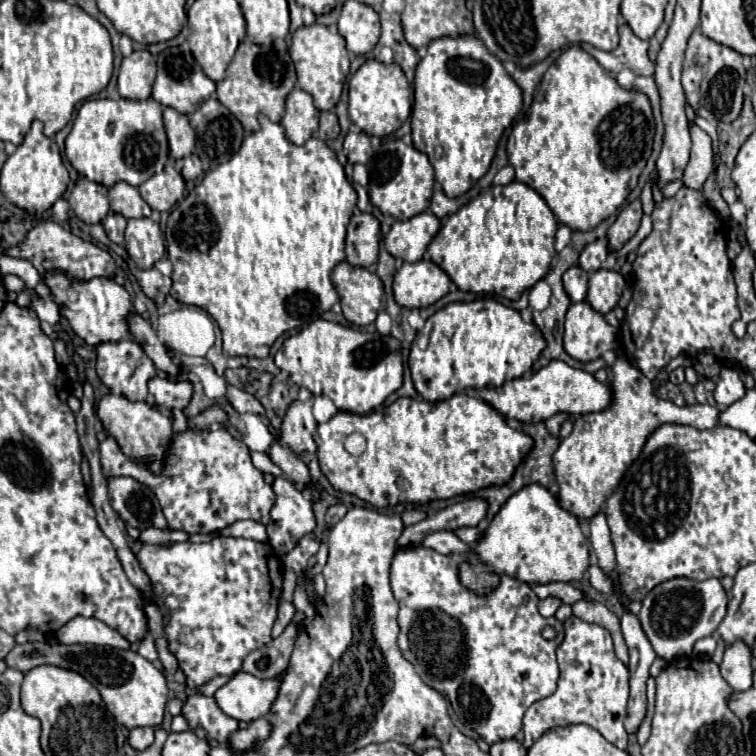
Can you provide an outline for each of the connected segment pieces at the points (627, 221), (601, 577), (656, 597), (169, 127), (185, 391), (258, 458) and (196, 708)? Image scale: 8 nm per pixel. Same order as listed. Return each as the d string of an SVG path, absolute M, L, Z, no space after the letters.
M640 199L630 201L620 215L616 217L614 225L608 229L608 243L610 249L620 249L628 239L632 239L640 227L640 219L642 219L642 203Z
M592 565L592 567L588 569L588 573L590 573L590 585L592 585L594 589L598 589L598 591L602 591L602 593L612 593L612 591L614 591L614 589L612 589L612 581L608 581L608 577L604 575L604 571L602 571L600 567Z
M676 577L654 587L646 599L642 601L642 609L638 619L642 629L646 631L654 651L664 661L672 661L676 657L686 657L692 653L692 647L698 639L710 637L720 621L726 615L726 591L722 589L718 579L692 581L686 577Z
M164 107L164 125L168 133L170 143L170 155L176 157L188 157L196 143L196 133L188 123L188 117L178 113L172 107Z
M154 377L148 383L148 389L154 395L156 405L160 405L160 407L184 409L192 397L192 385L184 383L184 381L170 381L170 379Z
M252 451L250 455L252 455L252 463L256 465L256 469L260 469L262 473L272 473L274 477L282 477L282 469L278 465L274 465L266 453Z
M202 693L190 695L186 699L182 715L188 717L190 729L196 729L200 725L206 729L208 737L216 739L218 743L226 743L228 735L238 729L238 723L220 711L214 697L206 697Z

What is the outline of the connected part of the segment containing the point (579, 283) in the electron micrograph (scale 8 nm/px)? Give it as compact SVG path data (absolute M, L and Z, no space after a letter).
M578 265L570 267L562 275L562 281L564 281L564 289L566 289L566 293L568 293L568 297L572 301L582 301L586 297L586 291L588 291L588 273L584 273L582 267L578 267Z

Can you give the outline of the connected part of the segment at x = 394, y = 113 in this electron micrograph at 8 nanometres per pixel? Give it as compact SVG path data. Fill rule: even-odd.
M368 59L348 82L348 115L368 135L390 135L394 133L412 111L412 89L398 63L380 63Z

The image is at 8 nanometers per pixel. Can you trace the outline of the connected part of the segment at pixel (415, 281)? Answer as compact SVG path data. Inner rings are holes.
M428 257L416 261L416 263L404 263L402 269L396 273L394 277L394 297L398 301L398 305L414 309L414 307L428 307L432 303L436 303L440 297L444 297L448 293L450 287L450 277Z

